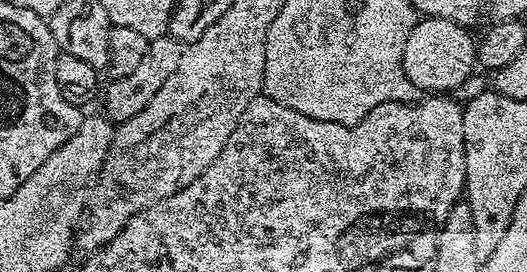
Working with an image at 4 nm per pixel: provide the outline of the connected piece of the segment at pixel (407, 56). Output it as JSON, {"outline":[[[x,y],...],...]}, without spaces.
{"outline":[[[440,16],[419,19],[409,32],[402,55],[405,76],[415,89],[424,92],[450,92],[464,83],[476,66],[476,42],[463,25]]]}

